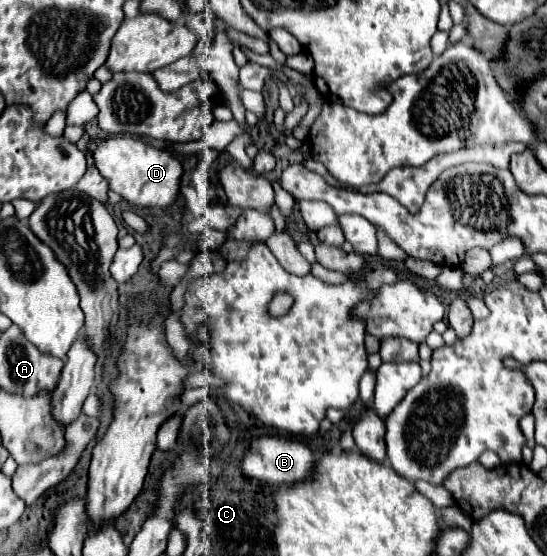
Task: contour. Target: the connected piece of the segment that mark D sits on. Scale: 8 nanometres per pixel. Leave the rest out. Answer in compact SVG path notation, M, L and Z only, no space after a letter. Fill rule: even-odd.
M91 137L87 149L95 159L99 173L109 181L111 191L119 193L125 201L139 207L167 207L175 201L179 193L181 163L163 149L151 147L141 139L131 137Z

